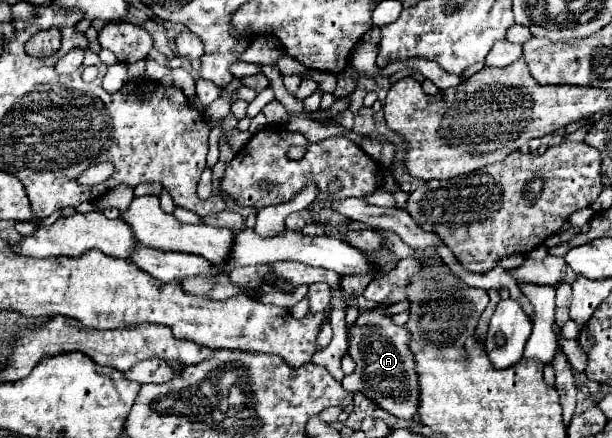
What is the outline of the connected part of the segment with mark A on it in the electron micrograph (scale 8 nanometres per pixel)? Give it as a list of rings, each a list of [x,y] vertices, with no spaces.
[[[380,303],[372,309],[360,311],[354,325],[348,327],[348,355],[354,359],[356,369],[342,379],[342,387],[350,393],[362,393],[372,403],[382,407],[400,419],[418,419],[420,407],[420,383],[416,373],[416,359],[408,347],[410,333],[406,327],[398,327],[386,309],[392,303]]]

